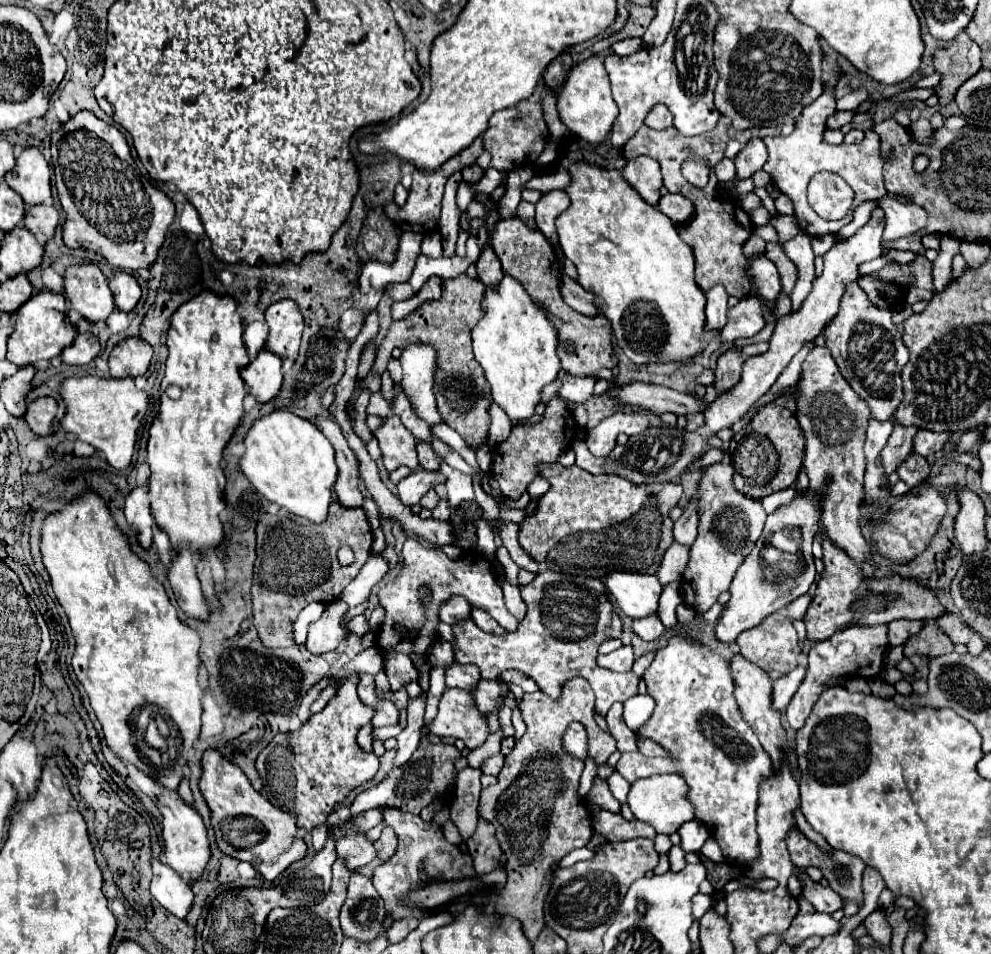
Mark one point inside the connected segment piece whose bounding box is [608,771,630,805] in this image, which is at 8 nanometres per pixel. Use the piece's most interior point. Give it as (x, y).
(618, 786)

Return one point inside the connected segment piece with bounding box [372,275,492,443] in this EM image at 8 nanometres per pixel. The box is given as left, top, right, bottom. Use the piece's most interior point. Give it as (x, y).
(446, 323)

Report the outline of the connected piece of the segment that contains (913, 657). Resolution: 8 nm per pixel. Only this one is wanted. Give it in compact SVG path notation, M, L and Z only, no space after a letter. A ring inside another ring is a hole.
M926 621L924 629L916 635L912 635L906 643L904 643L904 657L910 659L910 663L916 669L916 677L926 677L928 675L928 661L932 657L938 655L946 655L954 649L952 641L948 639L948 635L938 629L934 623ZM926 655L926 661L924 661Z

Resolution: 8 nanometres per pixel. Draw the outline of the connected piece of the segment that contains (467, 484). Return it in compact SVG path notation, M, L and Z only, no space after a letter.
M446 461L440 463L440 473L446 477L444 487L446 487L450 511L456 511L460 507L460 503L464 503L464 501L474 501L472 479L468 475L464 475L458 469L452 469Z

